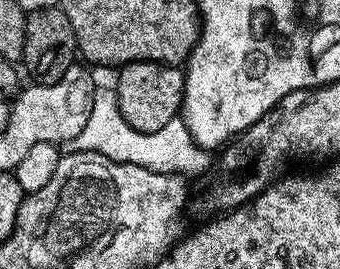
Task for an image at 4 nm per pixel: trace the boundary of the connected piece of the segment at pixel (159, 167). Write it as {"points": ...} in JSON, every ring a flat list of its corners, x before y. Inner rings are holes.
{"points":[[94,91,93,105,87,126,73,140,66,140,63,145,65,152,98,152,112,160,118,160,124,164,143,166,147,170,156,172,171,172,174,174,186,174,185,172,201,172,208,169,210,153,200,148,191,138,184,119,178,118,167,122,163,130,154,132,140,132,130,126,123,118,119,110,116,91]]}

